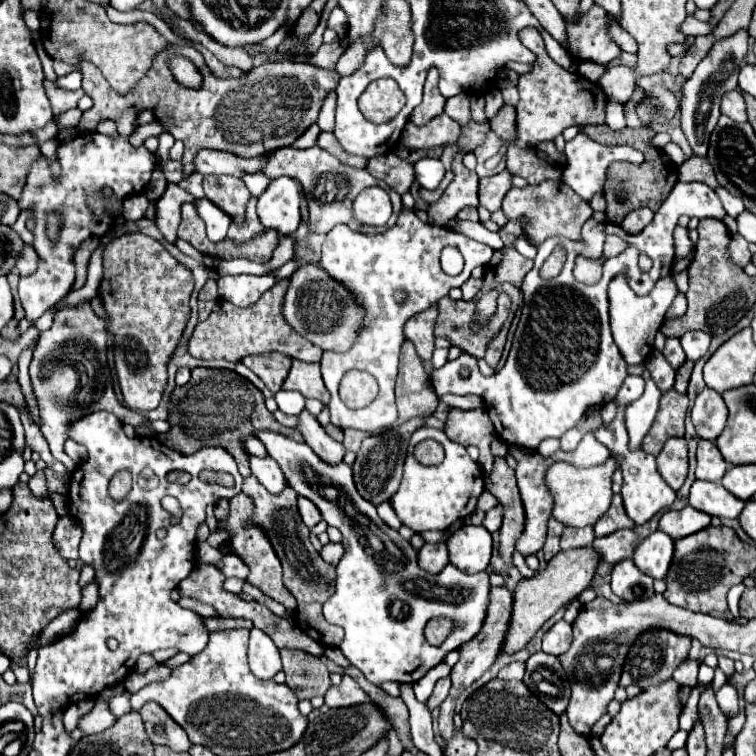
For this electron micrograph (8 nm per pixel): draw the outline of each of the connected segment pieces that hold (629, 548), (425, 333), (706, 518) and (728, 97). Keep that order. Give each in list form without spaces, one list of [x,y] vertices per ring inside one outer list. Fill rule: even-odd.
[[[622,529],[622,531],[616,531],[614,535],[594,539],[592,547],[602,555],[604,561],[614,565],[614,563],[620,563],[622,559],[632,557],[638,543],[640,543],[640,537],[632,529]]]
[[[428,307],[424,313],[416,315],[406,323],[406,337],[416,345],[416,351],[424,363],[424,371],[432,377],[432,353],[434,353],[434,323],[438,317],[438,307]]]
[[[684,507],[682,511],[668,511],[660,517],[658,529],[670,535],[672,539],[682,539],[692,533],[698,533],[710,525],[710,515],[696,511],[694,507]]]
[[[736,89],[736,91],[730,91],[722,97],[722,113],[728,115],[730,119],[738,121],[738,123],[746,123],[748,117],[746,117],[746,103],[744,103],[744,97],[742,93]]]

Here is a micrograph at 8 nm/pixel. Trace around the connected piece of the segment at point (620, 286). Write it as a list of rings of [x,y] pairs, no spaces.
[[[618,275],[608,289],[608,297],[610,297],[610,327],[612,327],[612,335],[614,335],[614,343],[618,345],[622,357],[626,359],[628,365],[638,365],[644,363],[646,357],[652,353],[654,349],[654,335],[660,329],[660,325],[664,323],[666,311],[672,305],[674,297],[678,295],[678,287],[674,283],[672,277],[662,277],[656,283],[656,289],[652,289],[648,295],[640,297],[636,295],[624,275]]]

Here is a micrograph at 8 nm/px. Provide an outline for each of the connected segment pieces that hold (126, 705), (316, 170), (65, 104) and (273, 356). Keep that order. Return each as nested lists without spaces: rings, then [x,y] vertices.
[[[124,691],[124,693],[114,695],[114,697],[110,699],[110,709],[112,709],[112,713],[116,713],[116,717],[122,717],[124,713],[130,711],[130,695],[132,695],[132,693]]]
[[[294,147],[278,149],[278,151],[270,153],[270,161],[268,161],[268,165],[266,165],[266,169],[262,173],[269,179],[286,175],[292,177],[292,179],[298,179],[302,183],[306,199],[308,199],[308,207],[310,207],[308,227],[314,233],[326,233],[326,231],[330,231],[332,227],[336,227],[340,223],[360,225],[352,217],[352,201],[356,199],[356,195],[362,189],[372,187],[372,185],[386,189],[386,193],[390,195],[392,205],[394,205],[394,213],[392,213],[394,217],[392,219],[396,219],[396,215],[402,211],[402,199],[400,199],[400,195],[396,191],[392,191],[384,181],[374,179],[366,169],[356,169],[356,167],[342,165],[334,155],[330,155],[328,151],[324,151],[320,147],[310,147],[310,149],[304,149],[304,151],[298,151]]]
[[[48,79],[44,81],[44,89],[46,89],[48,99],[50,99],[50,103],[52,103],[54,119],[58,119],[60,113],[76,107],[78,99],[84,95],[82,89],[78,89],[78,91],[64,91],[64,89],[60,89],[54,81],[48,81]]]
[[[264,353],[264,355],[248,355],[242,359],[242,363],[252,369],[262,381],[264,385],[272,391],[278,393],[288,371],[290,371],[290,357],[282,355],[282,353]]]

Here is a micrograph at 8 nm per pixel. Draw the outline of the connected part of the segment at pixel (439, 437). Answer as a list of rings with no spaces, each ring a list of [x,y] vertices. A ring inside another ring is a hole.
[[[421,427],[412,434],[404,463],[402,483],[400,483],[398,493],[390,499],[390,503],[396,515],[400,517],[400,521],[406,527],[410,527],[414,533],[438,531],[438,529],[442,531],[442,529],[448,529],[454,521],[472,515],[476,509],[478,495],[482,491],[484,491],[482,469],[478,467],[476,461],[470,459],[470,455],[466,453],[466,447],[450,441],[444,431],[438,431],[432,427]],[[424,439],[434,439],[444,447],[446,457],[440,465],[428,467],[414,459],[412,449],[416,443]]]

